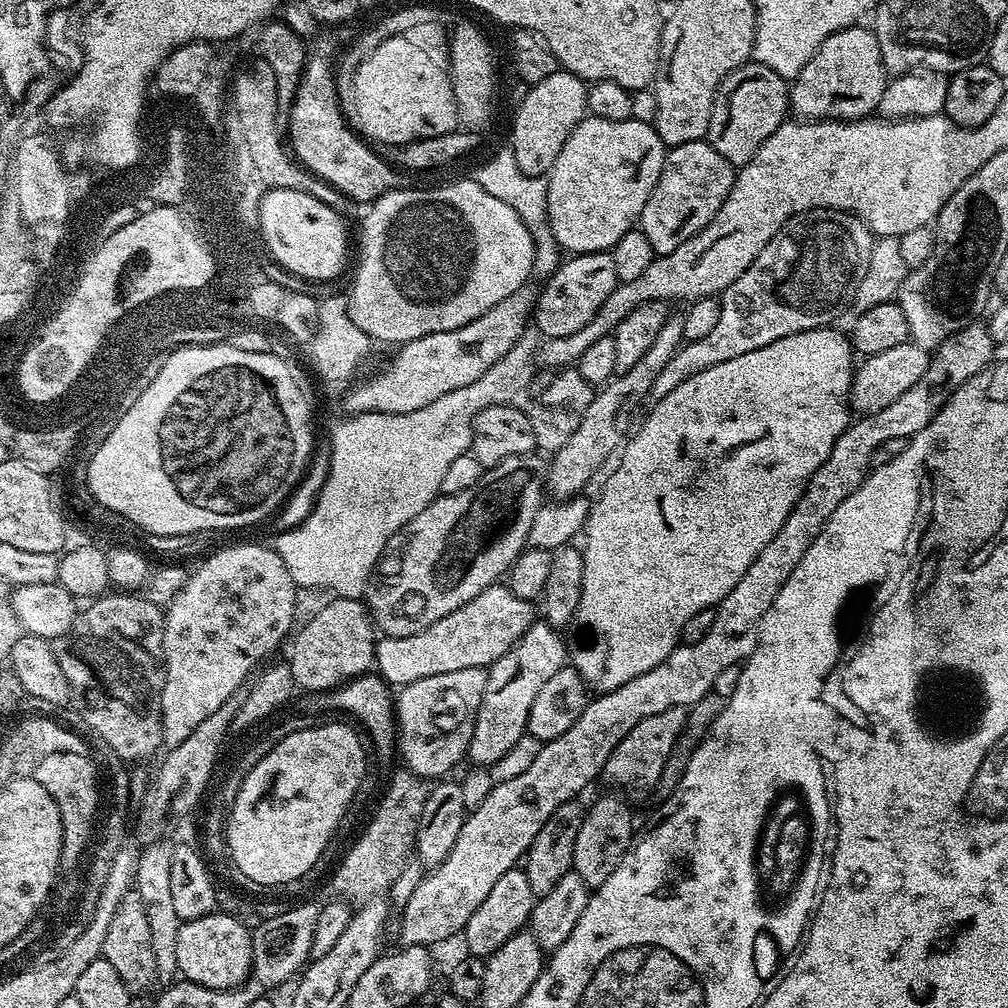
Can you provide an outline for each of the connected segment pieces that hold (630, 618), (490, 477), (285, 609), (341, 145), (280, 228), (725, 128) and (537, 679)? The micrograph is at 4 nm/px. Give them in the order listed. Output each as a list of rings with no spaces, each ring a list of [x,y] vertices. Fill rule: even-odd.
[[[836,326],[811,328],[798,334],[790,334],[786,338],[778,338],[778,342],[770,342],[770,346],[762,346],[762,350],[750,350],[750,354],[738,354],[738,358],[730,358],[730,362],[718,362],[718,366],[710,366],[710,370],[702,370],[702,374],[694,374],[682,382],[666,398],[655,401],[651,406],[652,413],[640,424],[636,433],[623,445],[616,469],[608,476],[608,481],[600,488],[600,497],[591,501],[588,509],[588,522],[582,529],[582,551],[584,554],[584,577],[582,578],[582,602],[578,602],[576,618],[570,625],[570,664],[580,673],[580,679],[593,689],[593,693],[609,692],[618,686],[626,686],[630,678],[638,678],[638,674],[646,674],[654,666],[658,666],[681,643],[680,631],[698,610],[716,608],[721,600],[742,582],[742,574],[750,570],[754,558],[766,550],[770,538],[782,530],[788,515],[794,510],[798,498],[808,485],[808,479],[815,474],[818,466],[826,462],[830,450],[834,450],[834,442],[848,429],[850,423],[850,405],[848,391],[852,388],[854,371],[854,349],[852,341],[836,329]]]
[[[533,454],[498,462],[470,490],[437,496],[422,514],[393,534],[382,557],[384,577],[376,593],[366,600],[375,627],[384,636],[409,636],[426,630],[507,573],[524,551],[530,522],[546,496],[543,458]]]
[[[236,544],[233,548],[213,551],[196,570],[189,573],[186,585],[175,595],[164,612],[164,656],[162,655],[162,671],[164,673],[164,689],[162,690],[162,710],[158,731],[164,736],[164,744],[183,746],[186,738],[207,717],[218,709],[226,698],[230,698],[243,685],[252,668],[272,653],[282,642],[284,633],[291,633],[294,628],[292,619],[296,616],[296,595],[298,589],[282,558],[275,547],[263,548],[260,544]],[[232,592],[252,592],[254,600],[260,602],[260,608],[268,612],[268,620],[264,616],[256,616],[256,604],[228,604],[228,596]]]
[[[319,40],[315,41],[316,53],[313,51],[307,57],[307,64],[290,110],[288,136],[292,140],[292,152],[295,159],[311,175],[319,177],[325,185],[335,188],[341,196],[348,197],[349,201],[356,203],[357,200],[361,206],[367,206],[382,194],[401,187],[401,173],[391,163],[388,165],[375,152],[375,147],[365,143],[349,121],[348,124],[344,121],[340,96],[336,93],[336,76],[332,73],[332,55],[336,52],[336,44],[332,40]]]
[[[269,187],[263,193],[260,208],[260,235],[267,255],[273,256],[296,278],[309,282],[332,280],[348,260],[348,232],[337,209],[317,196],[298,190]]]
[[[749,62],[733,70],[718,86],[710,114],[707,141],[726,162],[743,166],[790,116],[790,84],[770,66]]]
[[[537,622],[530,626],[530,630],[526,630],[526,634],[522,634],[522,638],[510,650],[506,650],[506,654],[502,654],[502,658],[498,658],[487,669],[488,681],[486,682],[486,690],[482,694],[482,702],[478,706],[478,714],[474,722],[474,734],[470,738],[470,746],[468,747],[467,759],[476,766],[491,766],[498,762],[498,758],[502,758],[502,754],[506,754],[506,750],[510,750],[510,746],[514,746],[514,742],[518,742],[528,731],[528,719],[530,718],[530,706],[534,706],[534,698],[538,698],[538,690],[542,690],[542,686],[546,686],[549,678],[554,678],[554,674],[558,674],[558,670],[565,667],[566,664],[566,640],[564,640],[559,631],[553,628],[547,622]]]

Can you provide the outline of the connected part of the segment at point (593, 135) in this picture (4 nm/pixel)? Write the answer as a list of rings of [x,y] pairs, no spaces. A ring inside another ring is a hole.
[[[589,115],[566,138],[566,146],[554,158],[554,166],[548,171],[548,221],[554,238],[568,254],[582,252],[606,252],[614,247],[622,234],[637,227],[646,198],[654,190],[662,174],[666,146],[655,127],[639,118],[614,122]]]

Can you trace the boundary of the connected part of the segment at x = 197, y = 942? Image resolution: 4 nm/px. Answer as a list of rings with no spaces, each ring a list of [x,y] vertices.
[[[223,910],[211,912],[209,916],[185,920],[178,930],[179,975],[187,983],[201,984],[223,994],[228,989],[237,988],[251,973],[252,932],[249,925],[235,920]]]

